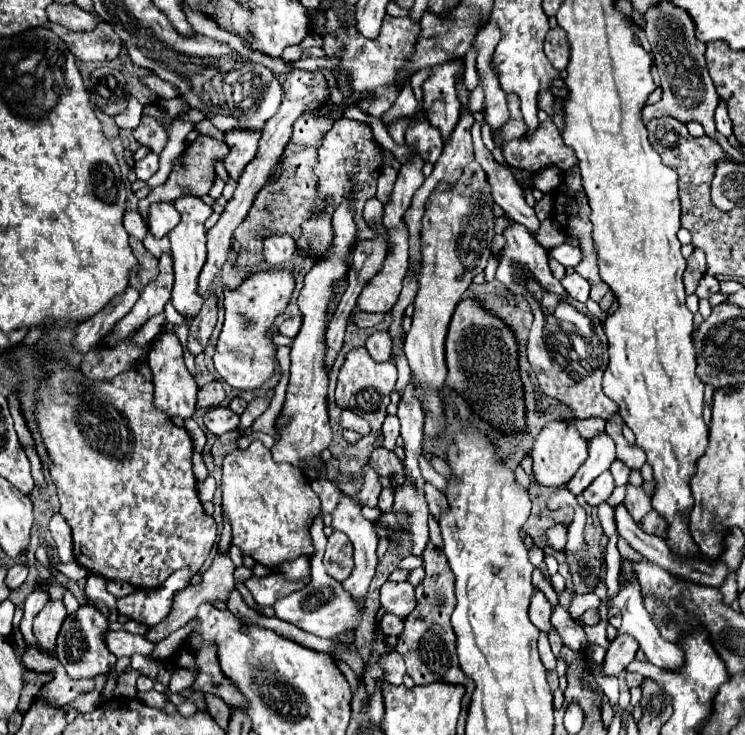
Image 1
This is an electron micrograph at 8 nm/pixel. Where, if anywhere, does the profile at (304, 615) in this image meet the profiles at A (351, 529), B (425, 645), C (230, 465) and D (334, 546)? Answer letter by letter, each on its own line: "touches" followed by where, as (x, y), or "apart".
A: touches (350, 594)
B: apart
C: touches (311, 536)
D: touches (324, 565)

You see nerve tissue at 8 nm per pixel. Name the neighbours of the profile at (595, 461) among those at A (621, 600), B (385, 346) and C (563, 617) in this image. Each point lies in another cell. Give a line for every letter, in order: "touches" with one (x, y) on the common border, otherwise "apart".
A: apart
B: apart
C: apart

